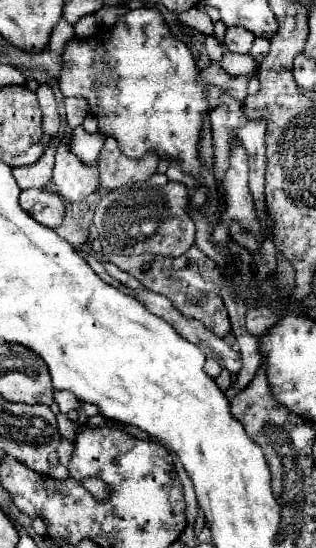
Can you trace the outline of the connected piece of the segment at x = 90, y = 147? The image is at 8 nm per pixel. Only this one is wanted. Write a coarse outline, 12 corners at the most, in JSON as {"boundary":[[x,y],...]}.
{"boundary":[[74,129],[70,149],[84,165],[96,167],[104,137]]}

